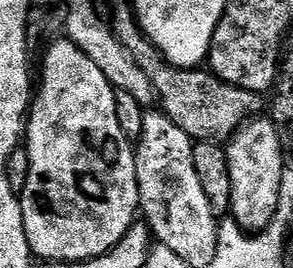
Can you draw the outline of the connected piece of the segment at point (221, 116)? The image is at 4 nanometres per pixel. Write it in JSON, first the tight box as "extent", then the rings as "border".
{"extent":[125,19,264,143],"border":[[[134,19],[128,21],[125,44],[132,62],[137,63],[137,67],[141,67],[145,75],[149,75],[149,83],[153,83],[161,112],[170,121],[177,123],[177,127],[181,127],[181,131],[185,131],[192,142],[226,143],[246,121],[264,112],[264,98],[258,93],[233,87],[203,67],[178,69],[175,65],[167,64],[159,48],[139,28],[139,22]]]}

